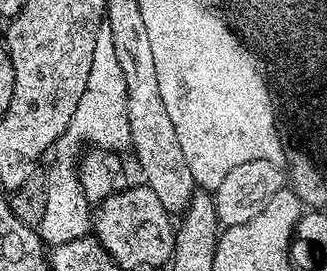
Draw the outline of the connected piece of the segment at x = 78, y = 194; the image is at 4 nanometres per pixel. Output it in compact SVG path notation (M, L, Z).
M100 29L97 33L97 45L93 45L93 69L89 69L89 85L85 85L85 93L81 93L81 101L77 104L77 113L73 113L73 117L69 121L69 125L65 129L65 133L61 133L61 137L56 141L53 148L53 156L55 160L51 163L51 168L45 171L45 178L47 180L47 196L45 197L45 217L41 217L41 221L38 225L38 232L43 236L44 244L56 247L57 245L65 245L65 241L77 241L82 235L88 234L93 227L93 207L92 204L87 202L85 193L81 187L81 181L79 180L79 164L81 162L81 150L79 146L82 143L91 143L87 145L94 145L96 148L104 151L114 151L116 153L122 152L122 147L126 148L131 141L131 134L129 133L129 117L125 114L125 88L123 85L123 74L121 73L121 65L117 65L117 53L113 53L113 37L110 30Z

